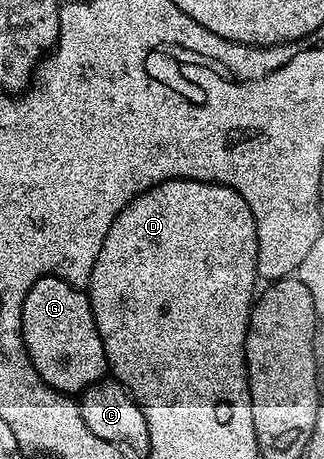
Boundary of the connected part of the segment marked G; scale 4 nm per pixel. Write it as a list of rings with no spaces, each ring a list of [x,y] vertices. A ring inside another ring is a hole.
[[[40,278],[30,288],[26,303],[26,345],[38,376],[62,394],[79,395],[101,381],[108,370],[108,357],[87,293],[61,278]]]

